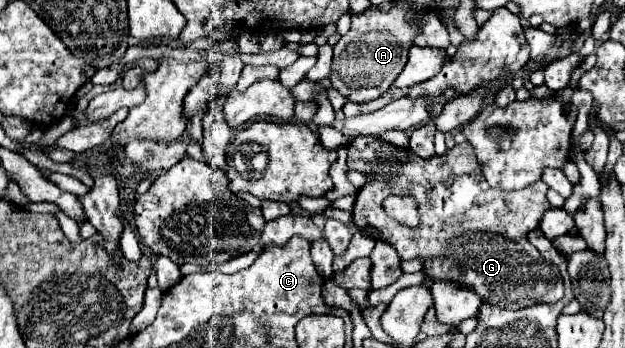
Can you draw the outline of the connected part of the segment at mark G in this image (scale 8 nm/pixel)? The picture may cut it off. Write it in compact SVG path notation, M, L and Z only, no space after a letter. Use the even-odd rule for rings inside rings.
M375 135L353 137L347 153L347 169L355 169L367 177L367 183L357 193L353 207L353 223L357 225L357 229L363 235L393 245L403 259L423 257L425 271L431 279L453 279L457 283L463 283L465 287L473 289L481 299L505 309L523 309L535 303L557 303L563 297L565 287L557 285L555 281L549 283L549 279L559 277L557 267L545 261L533 245L527 245L527 233L539 227L545 211L551 209L545 197L547 185L543 181L537 181L521 191L497 191L485 183L469 141L455 145L441 157L435 155L431 159L421 159L413 157L407 149L383 143ZM389 195L413 195L417 199L421 213L421 227L417 231L401 227L397 221L385 215L381 203Z

